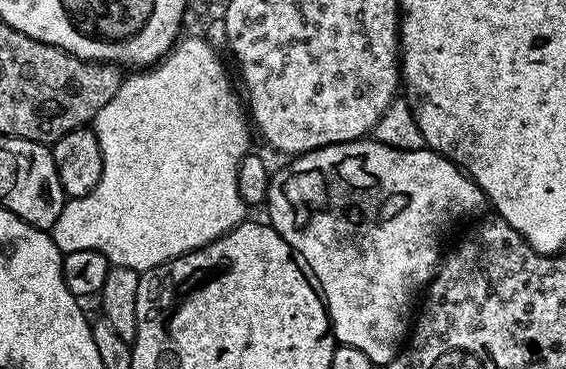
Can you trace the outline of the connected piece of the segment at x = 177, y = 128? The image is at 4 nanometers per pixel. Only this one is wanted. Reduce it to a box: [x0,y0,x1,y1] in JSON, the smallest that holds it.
[50,36,250,271]

